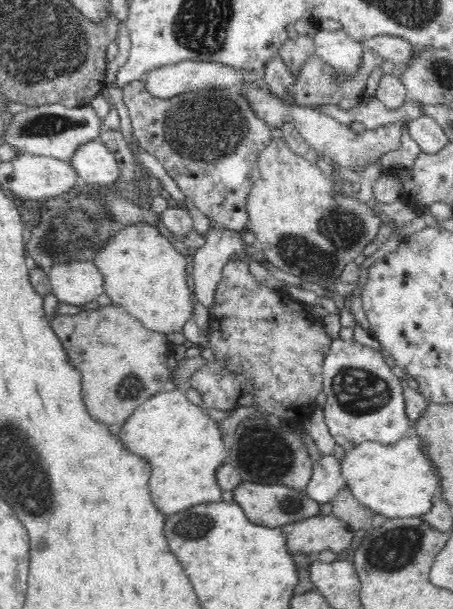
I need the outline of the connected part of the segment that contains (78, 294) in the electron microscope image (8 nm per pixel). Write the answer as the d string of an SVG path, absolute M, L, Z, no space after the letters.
M92 261L54 265L47 271L51 293L68 305L90 307L105 292L103 275Z

